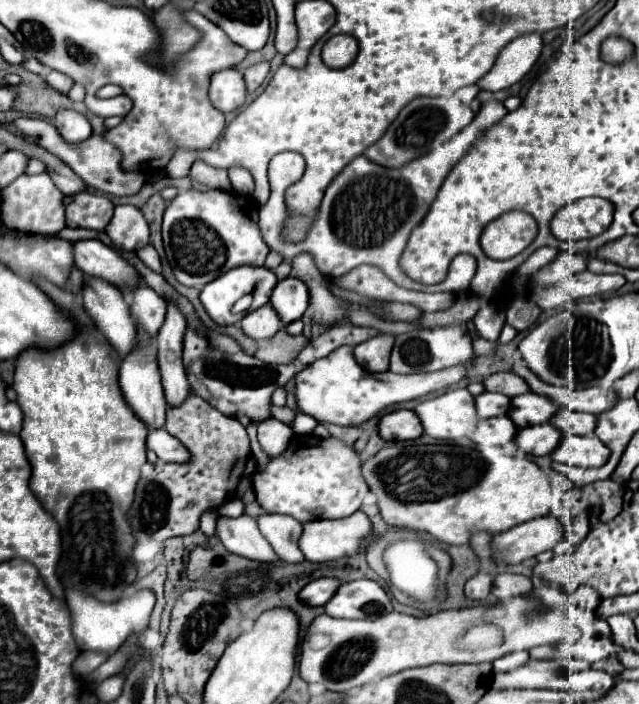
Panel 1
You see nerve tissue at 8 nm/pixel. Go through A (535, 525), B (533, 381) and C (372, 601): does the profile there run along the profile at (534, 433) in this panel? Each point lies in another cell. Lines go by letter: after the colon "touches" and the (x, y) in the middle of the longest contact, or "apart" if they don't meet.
A: apart
B: apart
C: apart

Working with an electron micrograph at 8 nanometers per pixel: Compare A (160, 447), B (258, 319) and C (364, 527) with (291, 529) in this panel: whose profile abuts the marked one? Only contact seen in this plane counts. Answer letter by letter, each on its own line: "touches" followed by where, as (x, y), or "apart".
A: apart
B: apart
C: touches (298, 542)

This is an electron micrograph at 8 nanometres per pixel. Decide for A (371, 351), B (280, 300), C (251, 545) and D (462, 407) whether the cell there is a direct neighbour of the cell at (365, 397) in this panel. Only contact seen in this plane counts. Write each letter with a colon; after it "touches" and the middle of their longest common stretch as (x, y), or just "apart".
A: touches (363, 368)
B: apart
C: apart
D: touches (447, 388)

